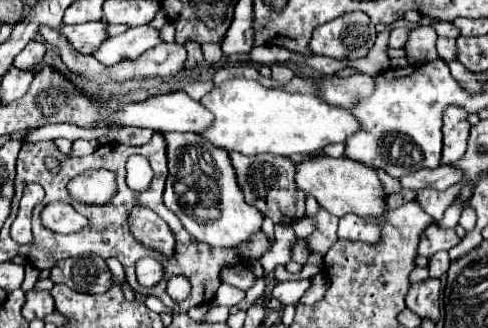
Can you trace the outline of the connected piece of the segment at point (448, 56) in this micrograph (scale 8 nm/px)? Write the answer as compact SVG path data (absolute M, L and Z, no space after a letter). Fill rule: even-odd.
M438 38L438 52L444 60L456 60L456 40L454 38Z

